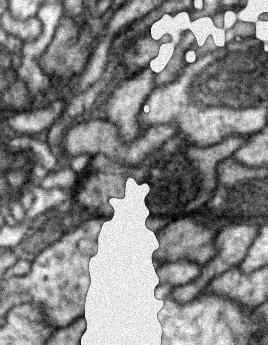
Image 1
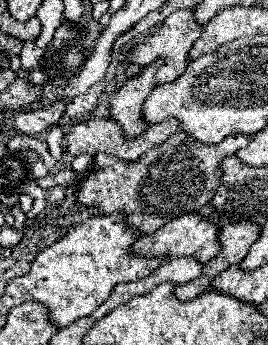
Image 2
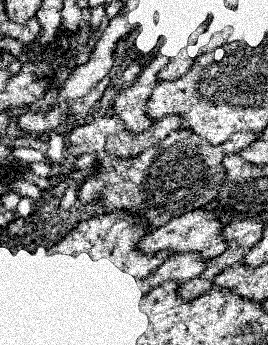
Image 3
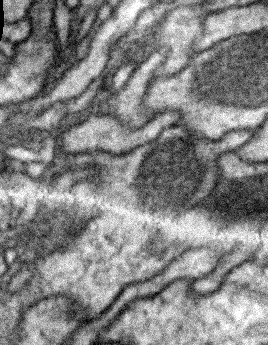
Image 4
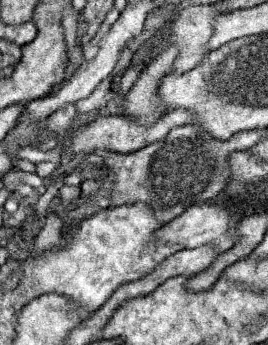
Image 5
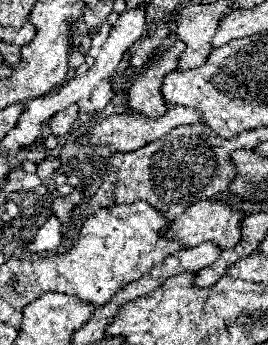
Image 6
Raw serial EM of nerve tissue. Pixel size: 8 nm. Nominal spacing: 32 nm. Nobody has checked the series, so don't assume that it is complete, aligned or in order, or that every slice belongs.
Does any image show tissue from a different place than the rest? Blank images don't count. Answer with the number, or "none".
none

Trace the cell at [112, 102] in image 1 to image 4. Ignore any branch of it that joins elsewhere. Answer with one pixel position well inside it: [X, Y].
[128, 106]

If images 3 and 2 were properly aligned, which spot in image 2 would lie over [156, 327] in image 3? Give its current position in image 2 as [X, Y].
[156, 327]

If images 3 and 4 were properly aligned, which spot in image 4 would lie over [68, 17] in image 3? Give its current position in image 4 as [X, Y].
[60, 16]

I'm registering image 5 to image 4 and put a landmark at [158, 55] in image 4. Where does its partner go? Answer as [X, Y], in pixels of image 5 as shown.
[166, 56]

